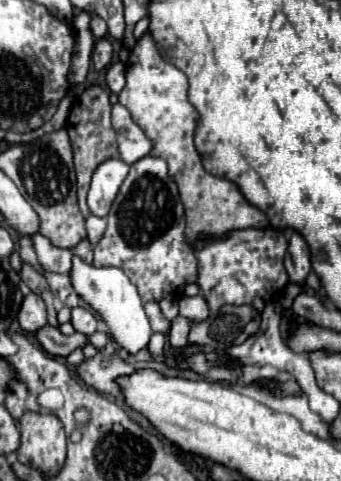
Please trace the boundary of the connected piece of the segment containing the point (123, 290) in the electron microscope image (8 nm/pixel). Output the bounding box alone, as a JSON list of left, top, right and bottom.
[70,256,152,354]

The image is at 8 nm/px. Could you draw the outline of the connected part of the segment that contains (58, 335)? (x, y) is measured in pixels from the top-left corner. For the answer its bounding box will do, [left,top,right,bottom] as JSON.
[36,324,88,358]

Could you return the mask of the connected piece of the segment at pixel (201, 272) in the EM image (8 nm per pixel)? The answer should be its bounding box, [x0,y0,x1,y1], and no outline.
[196,228,288,312]

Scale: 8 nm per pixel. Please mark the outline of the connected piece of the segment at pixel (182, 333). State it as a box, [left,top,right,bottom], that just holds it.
[168,316,190,348]

